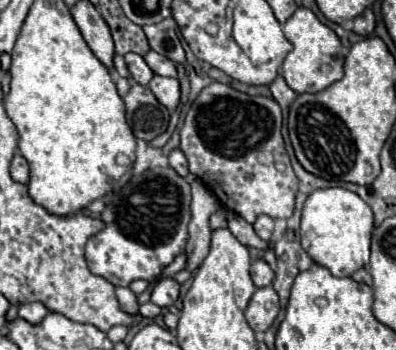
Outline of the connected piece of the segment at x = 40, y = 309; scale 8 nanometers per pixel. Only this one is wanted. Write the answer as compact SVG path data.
M33 301L33 303L25 303L19 307L19 315L23 319L29 319L29 323L39 323L45 315L47 315L47 307L39 301Z

